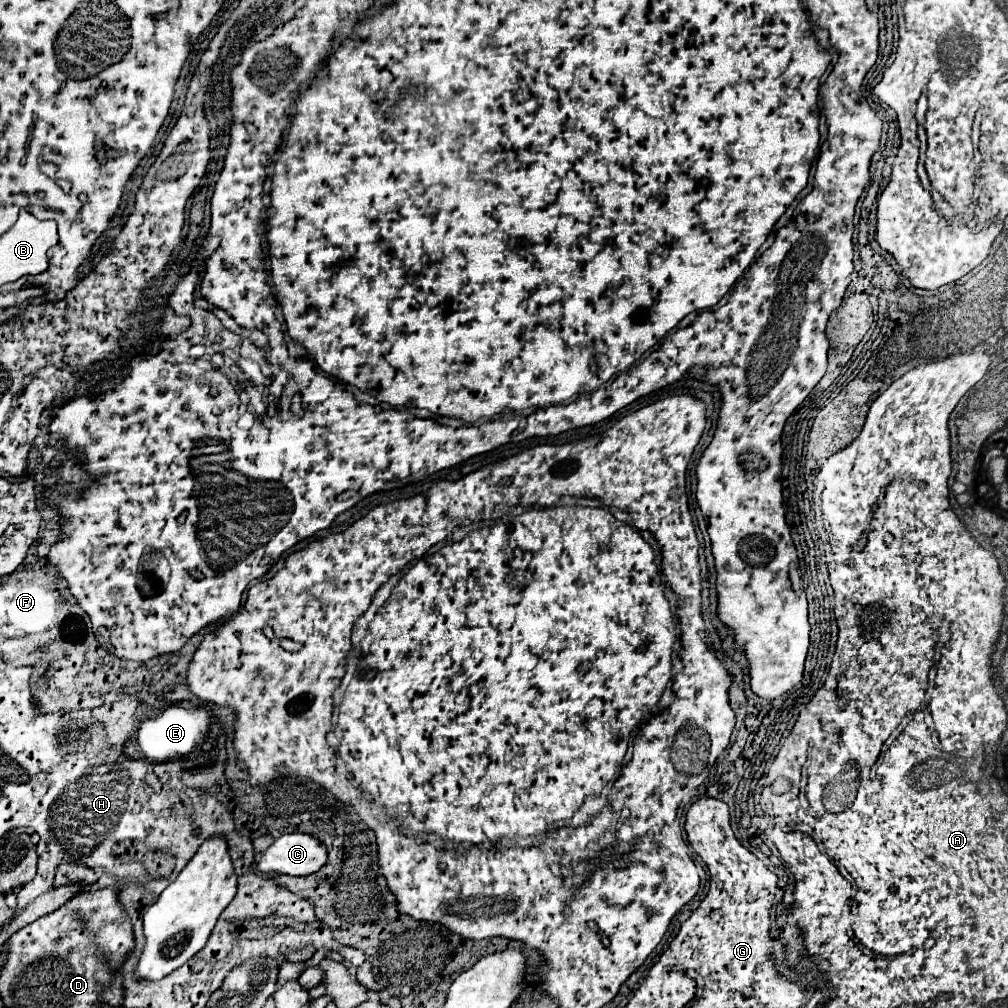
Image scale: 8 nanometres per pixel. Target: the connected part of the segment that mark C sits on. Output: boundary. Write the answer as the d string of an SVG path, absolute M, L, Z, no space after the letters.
M301 832L279 836L257 862L257 870L265 874L309 876L327 862L325 846Z

